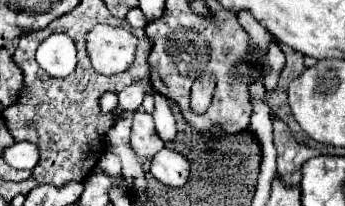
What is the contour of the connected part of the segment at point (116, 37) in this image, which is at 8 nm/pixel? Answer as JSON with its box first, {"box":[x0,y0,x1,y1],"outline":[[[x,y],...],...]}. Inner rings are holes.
{"box":[86,25,136,75],"outline":[[[96,25],[86,37],[86,45],[94,69],[102,75],[126,71],[136,55],[136,37],[122,27]]]}

